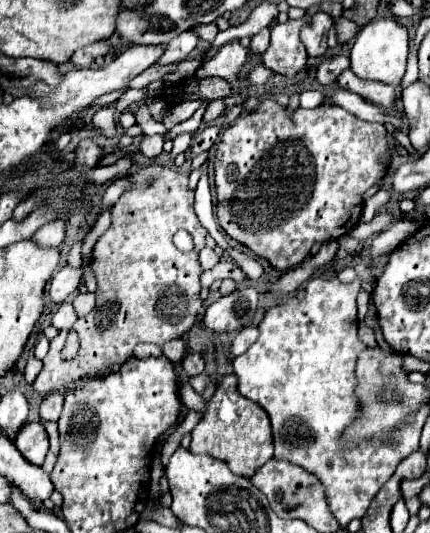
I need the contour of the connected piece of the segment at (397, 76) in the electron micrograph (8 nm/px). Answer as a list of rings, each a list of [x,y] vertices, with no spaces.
[[[393,16],[377,18],[357,32],[355,44],[351,48],[351,70],[359,78],[379,80],[383,84],[399,86],[399,82],[405,74],[405,68],[407,68],[407,54],[409,54],[409,32],[407,32],[407,28],[401,22],[397,22]]]

